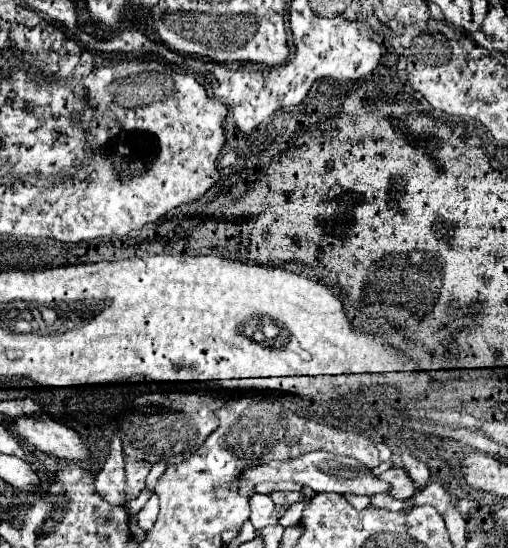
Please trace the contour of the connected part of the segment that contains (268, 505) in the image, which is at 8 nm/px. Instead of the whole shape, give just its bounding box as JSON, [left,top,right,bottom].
[249,494,279,530]

